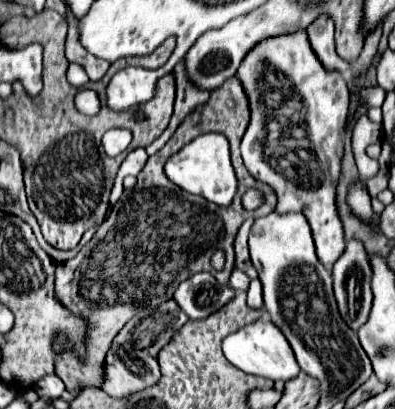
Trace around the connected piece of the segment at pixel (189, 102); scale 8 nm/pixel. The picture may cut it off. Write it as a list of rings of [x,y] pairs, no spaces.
[[[180,60],[180,62],[176,64],[174,76],[176,76],[176,104],[174,104],[174,114],[172,114],[172,120],[170,120],[168,128],[154,140],[154,144],[150,144],[150,146],[146,148],[148,156],[156,154],[156,152],[170,140],[170,136],[176,132],[180,120],[186,118],[188,112],[190,112],[194,106],[206,102],[208,96],[210,96],[208,90],[198,88],[198,86],[192,84],[192,80],[188,80],[188,76],[186,76],[186,62],[184,62],[184,60]]]

